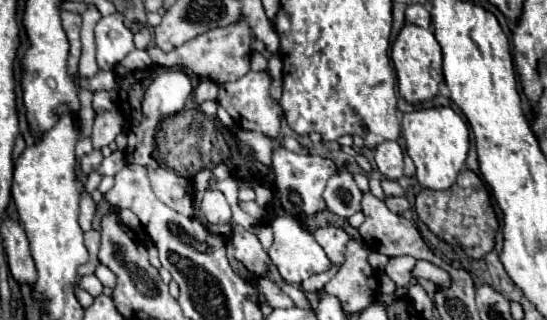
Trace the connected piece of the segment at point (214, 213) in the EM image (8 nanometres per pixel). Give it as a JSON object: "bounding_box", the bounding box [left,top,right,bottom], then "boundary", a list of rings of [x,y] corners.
{"bounding_box":[201,191,232,223],"boundary":[[[205,191],[201,211],[205,213],[209,223],[229,223],[232,221],[232,212],[221,191]]]}

